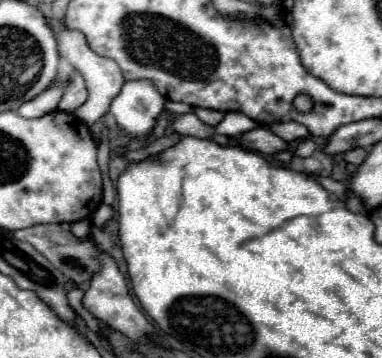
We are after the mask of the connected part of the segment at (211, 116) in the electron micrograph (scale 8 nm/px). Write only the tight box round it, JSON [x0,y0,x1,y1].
[194,107,224,127]

